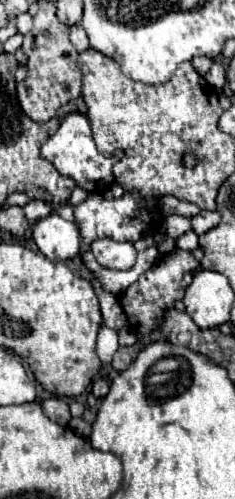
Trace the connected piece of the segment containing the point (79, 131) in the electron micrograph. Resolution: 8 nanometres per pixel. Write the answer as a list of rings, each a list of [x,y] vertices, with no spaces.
[[[70,112],[62,122],[60,122],[60,128],[56,130],[54,136],[50,136],[46,140],[46,144],[42,146],[42,152],[40,152],[46,160],[50,160],[56,170],[62,174],[62,176],[70,176],[74,178],[74,182],[86,190],[88,194],[104,194],[112,184],[114,184],[114,174],[112,174],[112,166],[116,161],[115,158],[110,156],[104,156],[96,150],[96,142],[94,142],[94,136],[92,136],[92,128],[90,128],[90,122],[84,114],[80,112]]]

